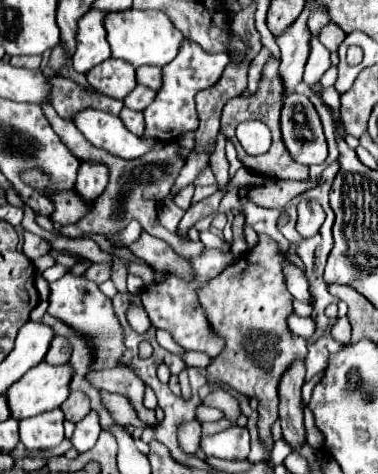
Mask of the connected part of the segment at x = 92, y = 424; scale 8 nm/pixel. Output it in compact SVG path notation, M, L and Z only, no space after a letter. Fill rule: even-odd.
M90 411L82 421L76 423L76 431L72 435L72 445L84 453L88 449L92 449L96 445L96 439L100 435L100 423L98 423L98 413L96 411Z

